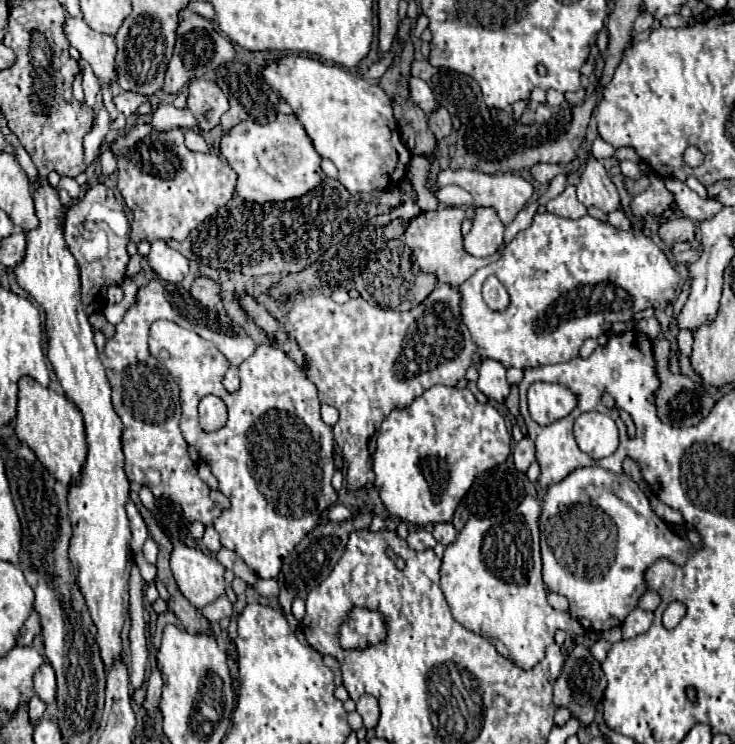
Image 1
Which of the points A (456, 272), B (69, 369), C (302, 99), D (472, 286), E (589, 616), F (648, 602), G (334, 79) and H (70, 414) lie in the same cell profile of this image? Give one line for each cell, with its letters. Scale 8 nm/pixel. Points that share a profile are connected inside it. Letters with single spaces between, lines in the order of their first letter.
A
B
C G
D
E
F
H

